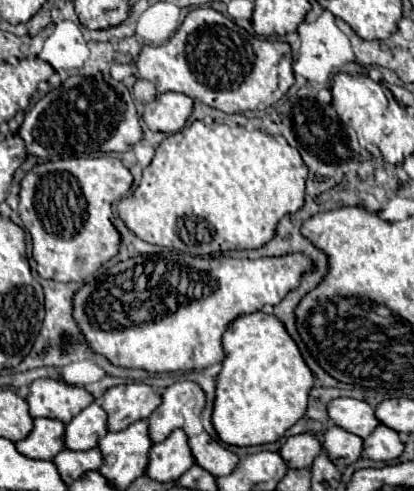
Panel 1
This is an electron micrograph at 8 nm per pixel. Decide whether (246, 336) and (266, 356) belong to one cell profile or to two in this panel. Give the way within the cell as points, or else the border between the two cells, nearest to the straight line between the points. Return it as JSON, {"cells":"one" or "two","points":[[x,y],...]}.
{"cells":"one","points":[[255,344]]}

